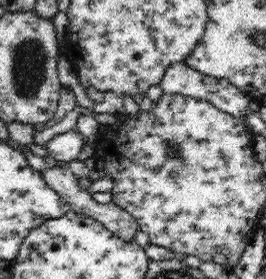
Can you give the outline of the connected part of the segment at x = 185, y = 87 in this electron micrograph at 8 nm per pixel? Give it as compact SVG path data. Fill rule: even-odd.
M186 63L173 64L165 72L160 87L164 94L179 94L195 100L205 100L217 109L241 119L244 119L245 111L249 110L250 97L247 97L236 85L224 79L203 75L203 73L189 67Z

